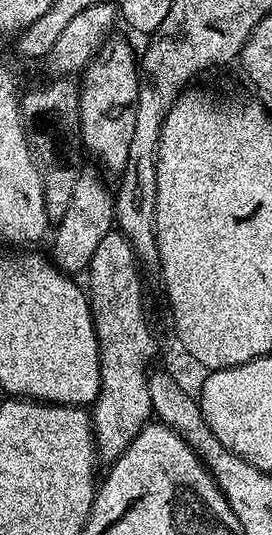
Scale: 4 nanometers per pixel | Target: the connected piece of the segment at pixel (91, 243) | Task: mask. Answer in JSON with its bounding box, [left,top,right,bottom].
[50,169,116,276]

